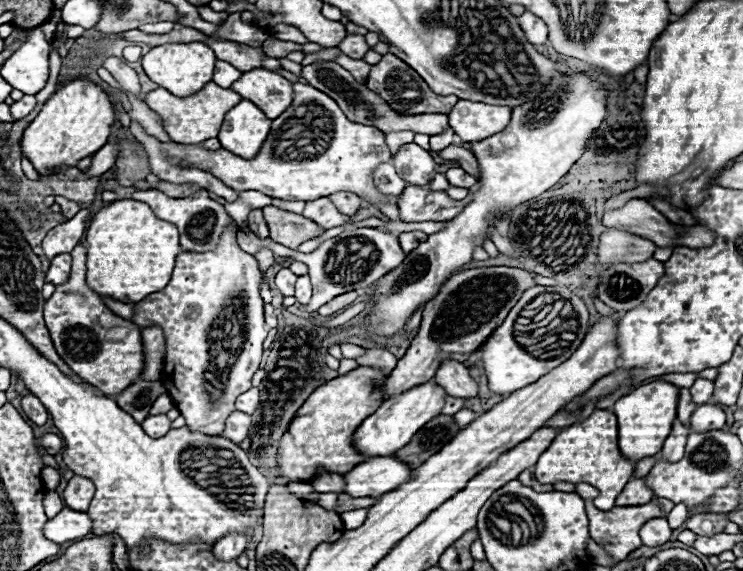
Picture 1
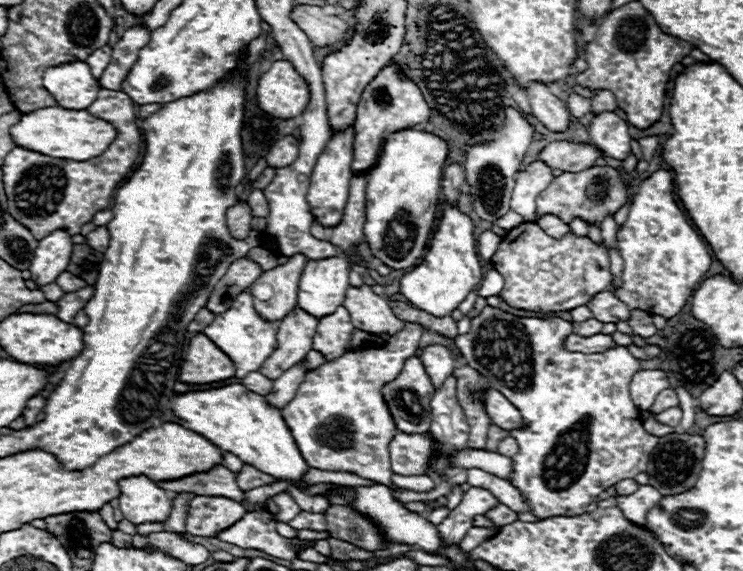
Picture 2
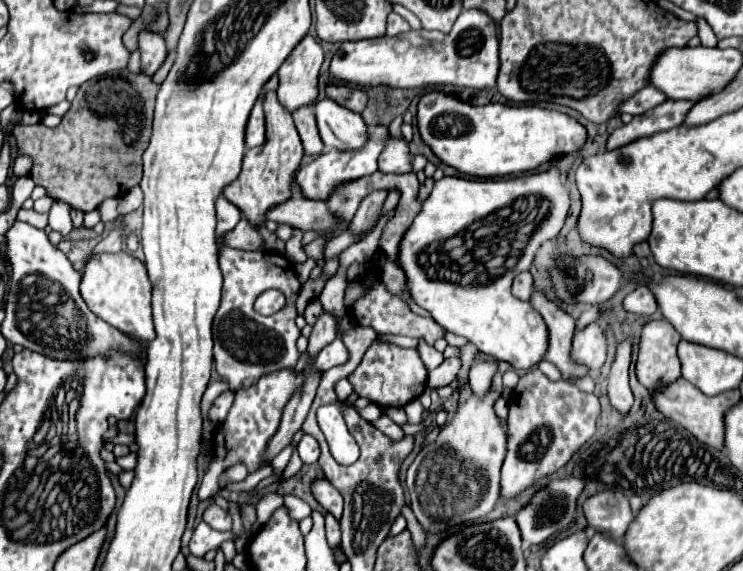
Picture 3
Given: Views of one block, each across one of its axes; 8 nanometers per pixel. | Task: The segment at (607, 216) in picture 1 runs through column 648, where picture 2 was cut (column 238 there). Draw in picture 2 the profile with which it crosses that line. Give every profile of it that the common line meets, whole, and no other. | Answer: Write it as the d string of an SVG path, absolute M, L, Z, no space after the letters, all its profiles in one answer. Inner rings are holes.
M236 204L228 210L226 214L226 224L230 226L230 236L232 238L238 238L238 240L244 240L250 230L252 230L252 214L250 214L250 206L248 204Z

